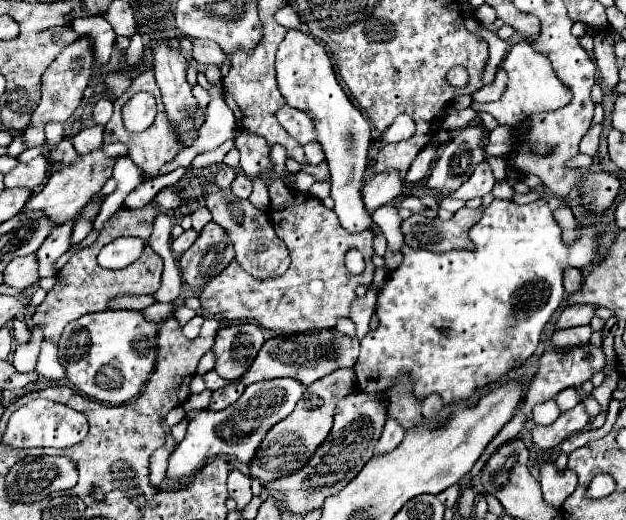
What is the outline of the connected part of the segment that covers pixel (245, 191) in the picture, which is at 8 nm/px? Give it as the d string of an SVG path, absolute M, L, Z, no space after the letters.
M239 172L239 174L235 176L233 184L231 184L231 192L233 192L237 198L249 198L249 194L251 194L251 180L249 180L243 172Z

